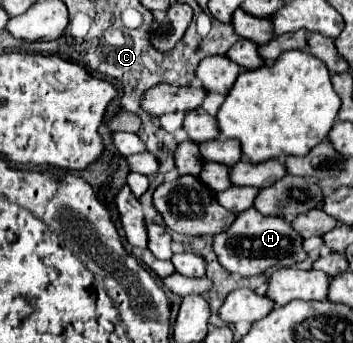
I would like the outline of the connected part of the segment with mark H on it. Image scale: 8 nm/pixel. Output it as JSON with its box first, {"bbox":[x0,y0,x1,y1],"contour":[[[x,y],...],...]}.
{"bbox":[214,207,308,277],"contour":[[[250,207],[248,211],[240,213],[232,227],[214,237],[214,253],[218,255],[220,265],[238,277],[254,277],[266,273],[270,267],[294,267],[302,263],[308,253],[302,247],[300,233],[284,217],[262,215],[258,209]]]}

